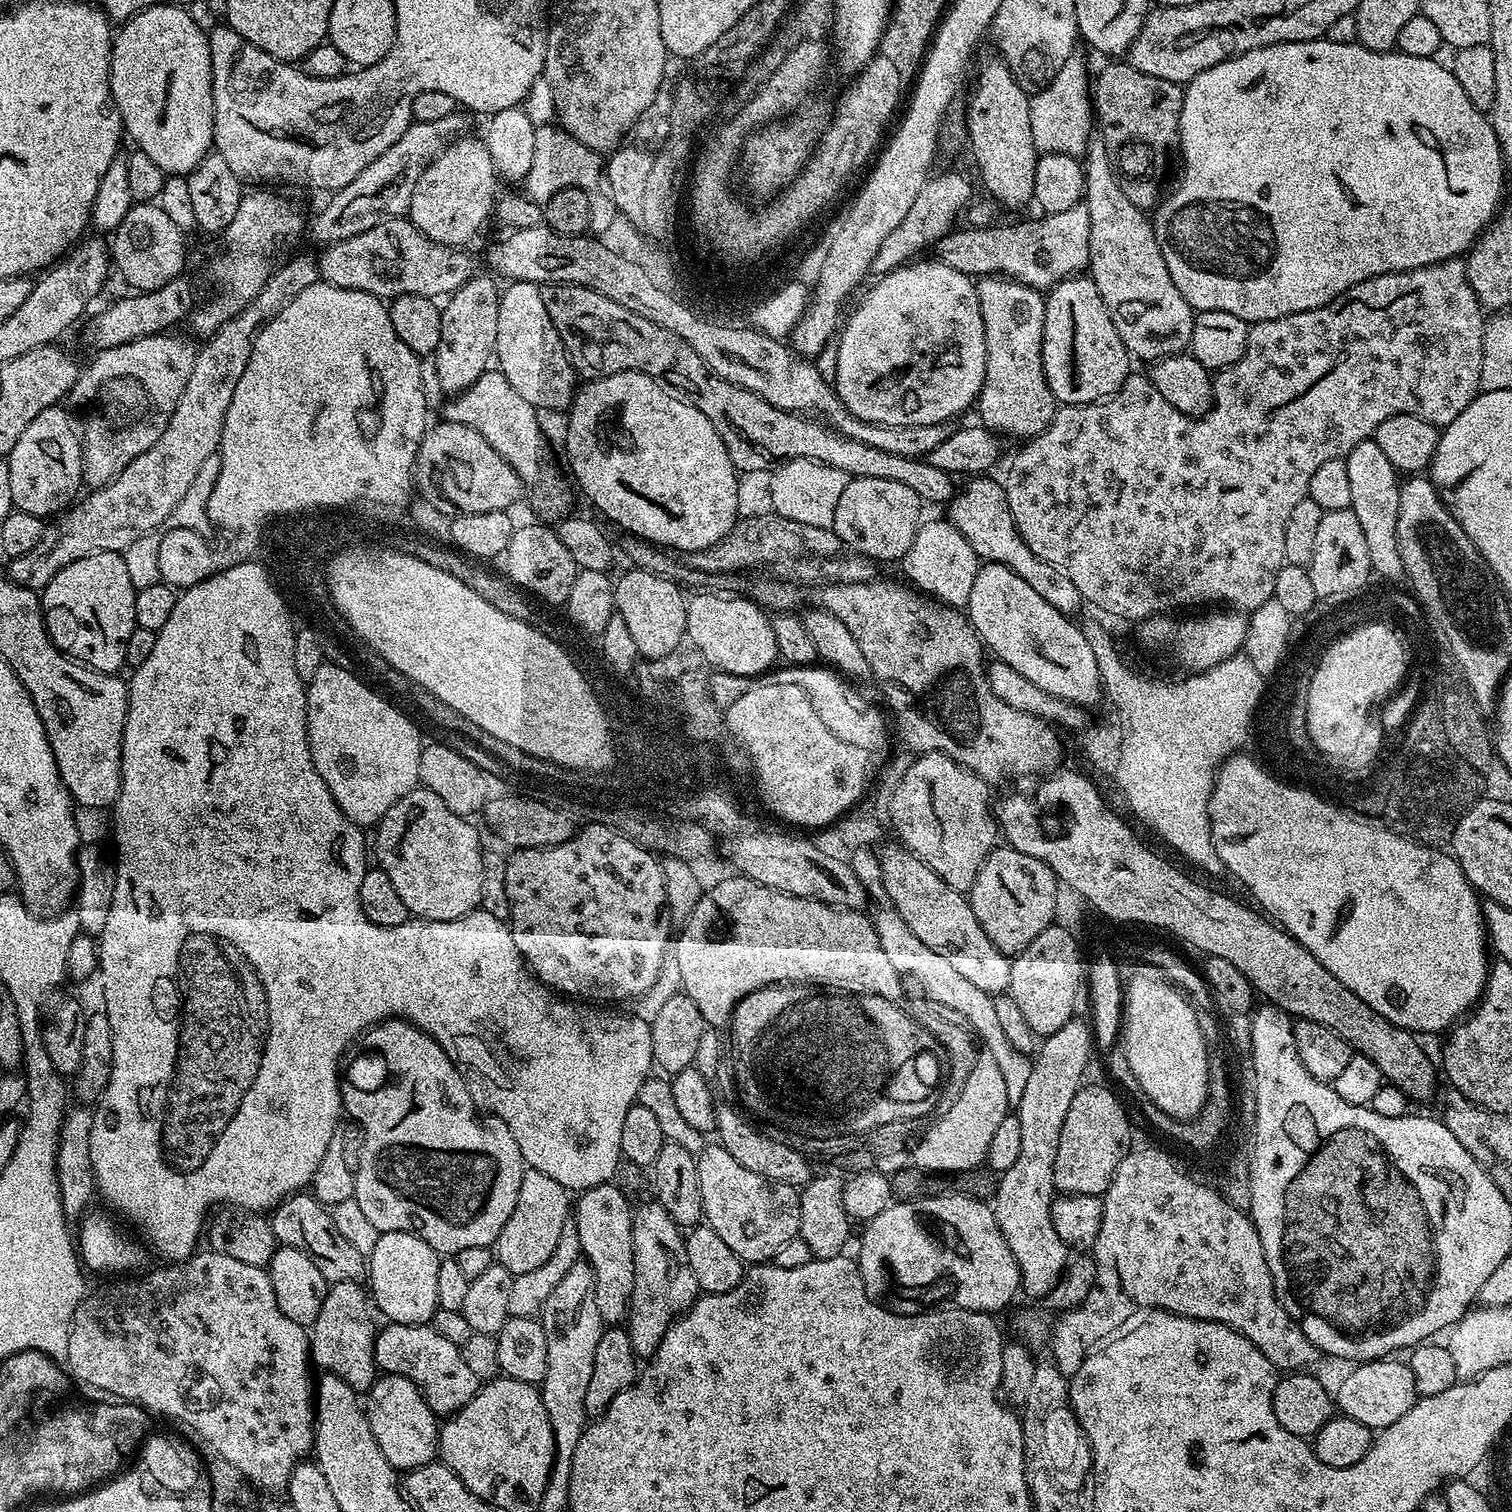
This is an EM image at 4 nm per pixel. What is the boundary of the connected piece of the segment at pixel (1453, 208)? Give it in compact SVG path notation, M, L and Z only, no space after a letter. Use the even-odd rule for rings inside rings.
M1327 38L1307 40L1306 42L1286 42L1266 46L1258 50L1250 50L1241 56L1230 58L1218 66L1210 66L1202 74L1198 74L1193 80L1187 81L1184 88L1184 101L1182 102L1182 118L1180 119L1180 146L1182 160L1184 156L1184 181L1173 190L1172 196L1165 195L1161 199L1154 215L1151 217L1152 229L1156 231L1158 246L1162 250L1162 258L1166 258L1166 270L1170 270L1170 278L1174 286L1186 298L1186 302L1196 312L1209 312L1210 310L1222 310L1226 314L1234 314L1238 318L1249 322L1273 320L1290 314L1298 314L1306 310L1314 310L1326 306L1334 298L1338 298L1346 290L1358 286L1375 276L1390 274L1391 272L1405 272L1415 268L1428 268L1432 264L1440 264L1444 260L1455 260L1463 257L1468 249L1479 240L1485 228L1492 223L1497 215L1496 207L1500 204L1500 195L1504 192L1504 167L1506 161L1503 152L1500 151L1500 143L1492 129L1492 121L1485 113L1480 112L1466 98L1466 90L1458 86L1458 78L1454 78L1451 67L1439 64L1439 59L1427 56L1426 58L1414 58L1410 54L1399 50L1391 52L1375 52L1364 48L1358 42L1343 44Z

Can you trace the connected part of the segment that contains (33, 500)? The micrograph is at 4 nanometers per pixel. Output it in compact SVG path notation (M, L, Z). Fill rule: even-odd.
M63 407L47 408L22 430L22 438L6 453L10 474L10 498L17 512L34 514L41 518L52 518L65 511L81 495L84 484L84 450L81 437L72 429L72 420L63 412Z

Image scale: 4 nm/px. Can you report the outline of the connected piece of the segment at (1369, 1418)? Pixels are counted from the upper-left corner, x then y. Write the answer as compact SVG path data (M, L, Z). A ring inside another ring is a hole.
M1381 1358L1360 1362L1337 1388L1334 1388L1334 1404L1343 1415L1362 1422L1367 1428L1379 1430L1398 1422L1410 1406L1414 1406L1418 1393L1414 1386L1414 1374L1400 1358Z

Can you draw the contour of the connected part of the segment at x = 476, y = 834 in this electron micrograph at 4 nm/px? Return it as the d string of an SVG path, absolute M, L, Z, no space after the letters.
M417 786L413 792L406 794L375 825L376 860L375 863L390 878L394 891L402 902L406 902L406 910L413 917L422 920L457 920L468 916L480 908L482 898L482 858L484 852L480 848L480 832L472 825L471 819L454 814L434 790Z

